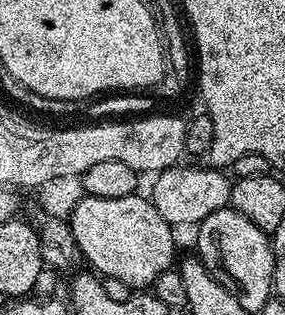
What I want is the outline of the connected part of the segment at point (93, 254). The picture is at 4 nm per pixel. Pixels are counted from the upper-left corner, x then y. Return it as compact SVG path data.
M136 193L129 197L106 199L89 195L77 204L69 218L80 256L86 262L88 259L100 276L125 281L125 285L133 289L150 288L157 277L172 270L176 262L172 224L163 220L159 208L150 198L142 199L141 196Z

